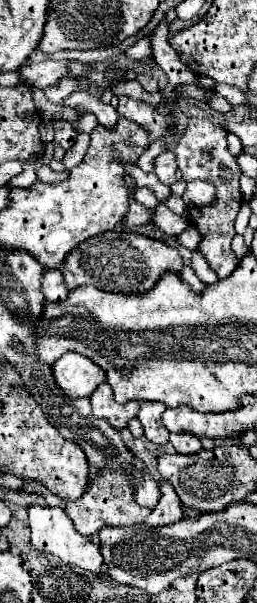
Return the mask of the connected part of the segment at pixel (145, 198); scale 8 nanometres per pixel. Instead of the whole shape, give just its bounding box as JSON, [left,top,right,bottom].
[136,188,158,210]

